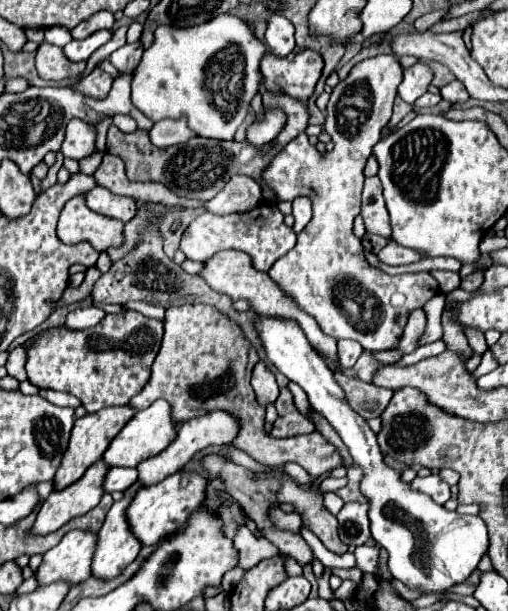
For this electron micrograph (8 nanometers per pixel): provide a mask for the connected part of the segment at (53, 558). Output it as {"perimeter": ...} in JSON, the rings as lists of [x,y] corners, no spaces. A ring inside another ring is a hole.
{"perimeter":[[[69,531],[59,545],[51,547],[35,573],[39,587],[55,583],[55,581],[69,581],[71,585],[85,581],[91,575],[91,561],[93,549],[97,543],[97,533],[89,531]]]}

